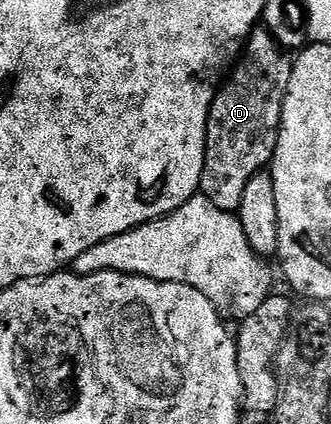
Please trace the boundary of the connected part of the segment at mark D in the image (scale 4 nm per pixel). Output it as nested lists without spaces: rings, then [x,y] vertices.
[[[256,28],[246,38],[229,77],[220,85],[207,121],[207,151],[199,181],[199,194],[217,204],[217,208],[238,211],[241,196],[245,196],[245,184],[270,167],[292,65],[292,55],[279,41],[265,28]]]

